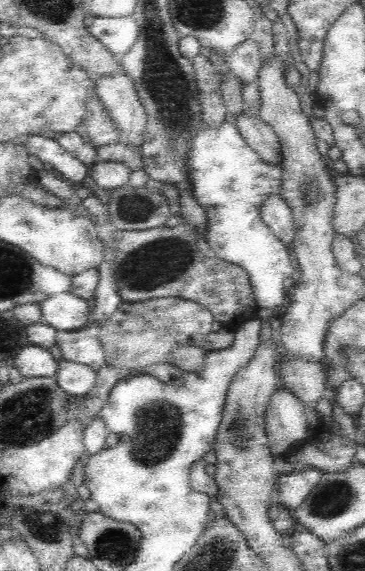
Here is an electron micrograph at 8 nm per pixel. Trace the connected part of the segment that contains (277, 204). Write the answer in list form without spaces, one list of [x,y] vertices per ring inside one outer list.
[[[272,191],[265,196],[260,204],[260,216],[272,233],[291,249],[296,230],[292,221],[292,211],[280,194]]]

